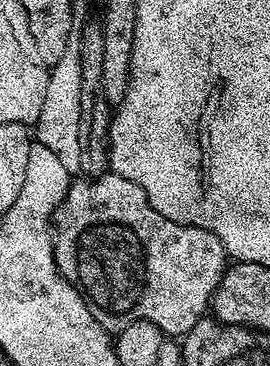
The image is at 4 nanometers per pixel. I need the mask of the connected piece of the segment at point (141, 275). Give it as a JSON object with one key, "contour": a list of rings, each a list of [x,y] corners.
{"contour":[[[113,172],[94,177],[82,176],[71,181],[66,199],[63,200],[62,205],[56,211],[56,229],[53,231],[53,235],[54,256],[58,259],[58,269],[62,271],[68,281],[73,282],[78,287],[82,297],[86,299],[86,307],[90,309],[94,319],[107,332],[117,332],[128,328],[128,324],[132,324],[136,320],[148,320],[152,324],[156,324],[156,328],[160,328],[163,335],[186,335],[211,309],[214,293],[228,265],[228,255],[224,244],[220,244],[220,240],[215,234],[204,228],[176,224],[176,220],[168,220],[168,216],[160,216],[160,212],[156,212],[156,208],[152,208],[148,196],[144,192],[144,188],[140,188],[140,184],[132,184],[132,180],[124,180],[124,176]]]}

